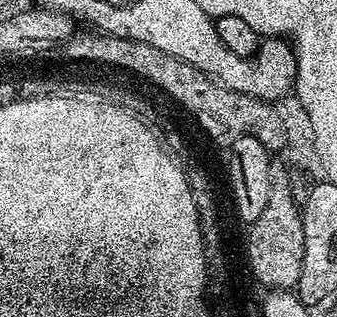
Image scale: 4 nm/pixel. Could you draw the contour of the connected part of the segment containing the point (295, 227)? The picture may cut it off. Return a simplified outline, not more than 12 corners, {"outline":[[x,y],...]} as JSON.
{"outline":[[272,160],[267,207],[248,228],[247,264],[268,290],[296,288],[300,204]]}

